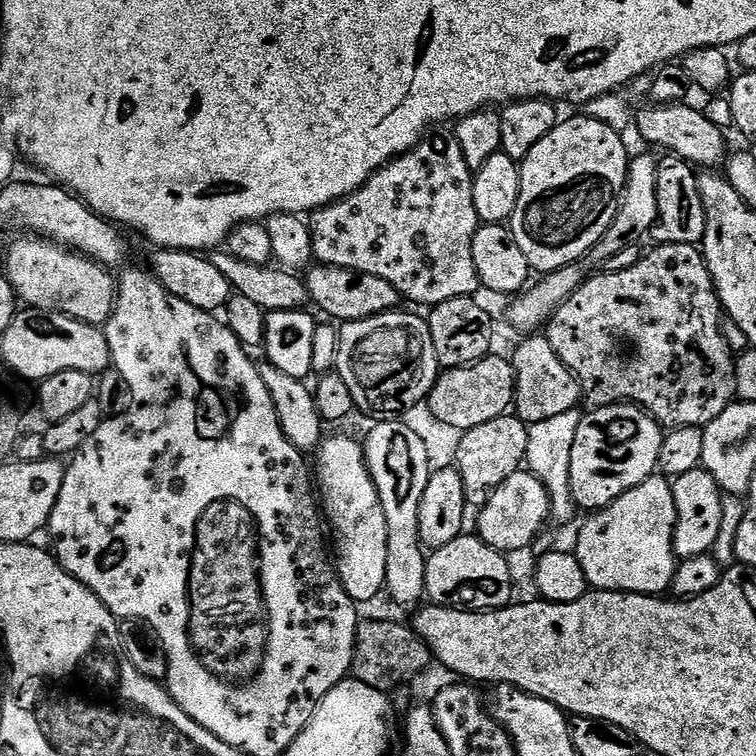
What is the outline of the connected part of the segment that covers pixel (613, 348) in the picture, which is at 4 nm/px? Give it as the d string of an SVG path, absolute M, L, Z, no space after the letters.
M656 244L652 249L645 251L641 255L636 265L630 266L626 270L618 270L616 273L601 271L599 274L589 275L562 306L552 316L546 325L546 335L550 346L554 346L554 354L562 358L562 362L570 371L576 375L580 381L580 390L583 403L589 409L605 408L611 404L629 404L637 405L644 409L650 416L655 416L657 424L665 429L685 428L694 426L695 428L705 428L722 410L726 410L729 404L733 403L736 388L736 361L734 351L728 345L728 340L724 337L724 332L720 329L720 316L722 320L722 309L720 299L716 293L716 287L712 281L712 275L708 269L708 263L704 261L704 253L695 244Z

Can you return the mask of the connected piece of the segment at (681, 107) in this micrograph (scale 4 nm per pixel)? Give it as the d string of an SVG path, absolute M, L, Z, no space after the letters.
M688 102L675 104L653 103L652 108L644 108L635 113L634 128L640 131L640 136L648 144L657 144L660 148L668 148L671 155L679 156L681 160L700 170L716 170L727 161L730 147L724 141L725 129L719 128L704 116L699 107L691 108Z

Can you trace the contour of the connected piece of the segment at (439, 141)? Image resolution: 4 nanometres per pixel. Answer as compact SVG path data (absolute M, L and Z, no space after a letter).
M455 135L431 136L421 140L416 147L404 153L403 156L397 156L395 160L382 165L358 190L343 196L340 200L335 200L333 204L327 204L325 208L316 209L310 216L315 259L321 265L345 268L362 274L374 274L374 278L382 278L382 282L390 282L390 286L394 286L394 290L399 292L405 301L413 300L416 304L428 304L427 306L450 302L450 298L475 297L481 291L478 270L474 270L474 234L481 225L478 214L474 210L474 190L472 189L474 172L466 166L466 158L462 158L462 146L458 146Z

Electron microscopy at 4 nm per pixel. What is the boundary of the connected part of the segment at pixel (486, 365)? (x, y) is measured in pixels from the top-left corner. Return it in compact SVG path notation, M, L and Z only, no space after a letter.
M489 354L477 364L465 368L449 368L436 377L436 385L430 390L426 409L440 424L448 428L467 430L482 426L494 418L505 415L513 407L516 397L516 372L511 359L504 360L497 354Z

